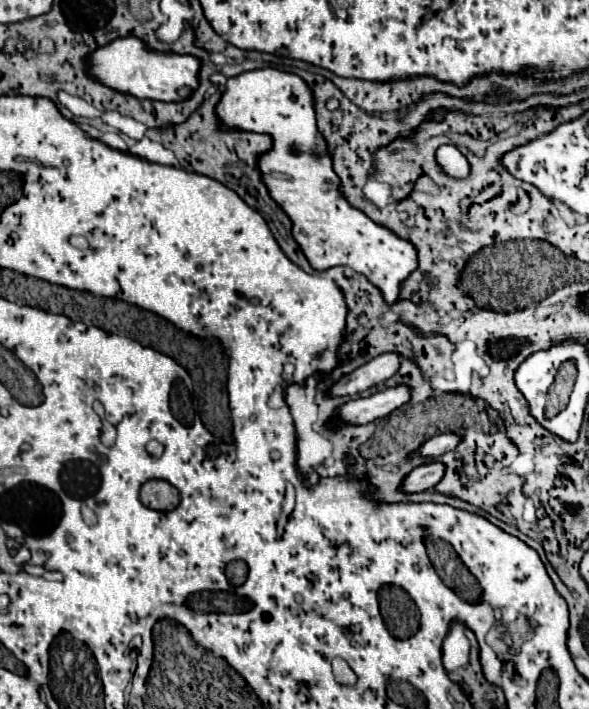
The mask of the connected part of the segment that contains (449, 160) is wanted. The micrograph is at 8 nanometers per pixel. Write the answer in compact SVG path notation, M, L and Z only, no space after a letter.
M440 146L436 152L436 161L453 178L465 178L469 174L469 163L456 146Z

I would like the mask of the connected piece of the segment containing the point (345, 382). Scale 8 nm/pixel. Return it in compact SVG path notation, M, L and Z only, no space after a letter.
M397 352L381 354L381 356L373 358L371 362L363 364L361 368L357 368L353 374L343 376L331 388L331 396L355 396L355 394L361 394L367 388L383 384L387 378L391 378L399 370L399 366L401 366L401 354L397 354Z

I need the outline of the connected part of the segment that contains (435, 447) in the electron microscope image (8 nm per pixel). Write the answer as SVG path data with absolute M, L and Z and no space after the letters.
M447 432L447 434L439 434L435 438L431 438L429 442L425 442L417 454L421 456L427 456L427 458L437 458L449 450L455 450L455 446L461 442L461 436L459 434L453 434L453 432Z

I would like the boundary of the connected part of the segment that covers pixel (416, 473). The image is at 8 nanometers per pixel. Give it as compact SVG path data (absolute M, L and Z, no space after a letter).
M427 462L423 466L417 466L403 482L401 490L403 492L423 492L423 490L431 490L441 476L445 474L445 464L441 462Z

